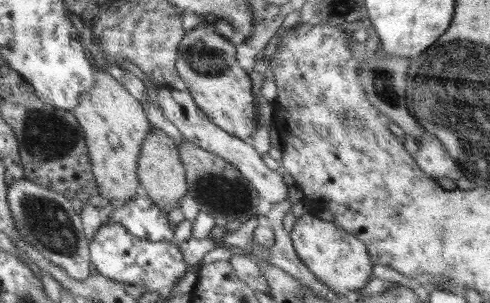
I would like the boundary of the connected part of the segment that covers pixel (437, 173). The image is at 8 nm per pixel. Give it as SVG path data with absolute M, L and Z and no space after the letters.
M425 134L417 143L419 150L413 157L426 175L435 180L439 177L449 177L453 181L465 175L465 172L449 156L451 149L443 146L435 136Z

